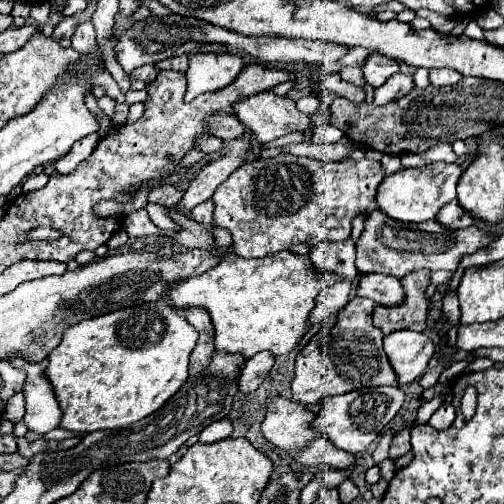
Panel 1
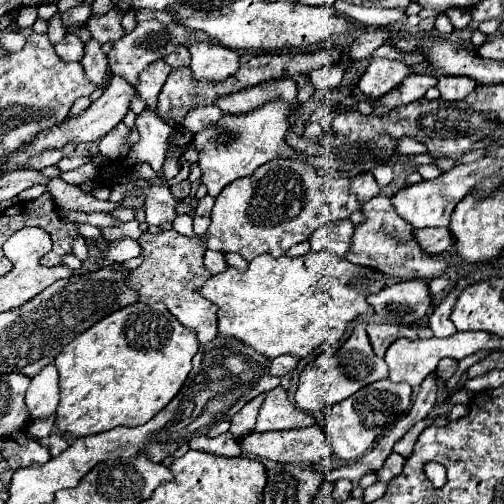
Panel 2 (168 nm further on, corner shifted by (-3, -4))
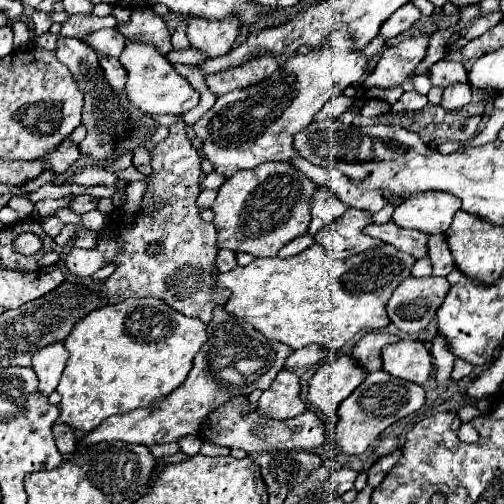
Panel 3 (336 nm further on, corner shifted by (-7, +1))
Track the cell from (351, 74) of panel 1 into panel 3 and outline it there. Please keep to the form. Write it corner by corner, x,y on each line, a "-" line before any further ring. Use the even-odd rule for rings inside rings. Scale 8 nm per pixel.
371,99
371,101
367,101
367,103
363,105
361,115
363,115
363,117
377,117
377,115
385,113
389,107
391,107
391,105
387,105
387,103
381,101
381,99

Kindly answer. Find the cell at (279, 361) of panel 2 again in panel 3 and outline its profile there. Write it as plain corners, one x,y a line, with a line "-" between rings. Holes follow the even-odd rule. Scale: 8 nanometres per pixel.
307,345
305,349
297,349
287,357
285,369
297,369
297,367
309,367
319,363
321,359
325,359
329,355
329,351
325,347
319,345

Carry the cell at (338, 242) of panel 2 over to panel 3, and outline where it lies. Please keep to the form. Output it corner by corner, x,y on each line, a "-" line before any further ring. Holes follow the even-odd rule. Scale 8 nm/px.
319,187
313,193
309,205
311,205
309,235
315,235
323,225
327,225
333,219
341,217
349,209
345,203
341,203
341,199
329,187

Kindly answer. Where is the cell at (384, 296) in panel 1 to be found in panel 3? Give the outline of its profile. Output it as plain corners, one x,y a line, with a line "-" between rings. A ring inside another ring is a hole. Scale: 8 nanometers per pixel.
409,277
391,295
387,315
391,323
405,333
423,331
435,317
447,291
449,283
445,277

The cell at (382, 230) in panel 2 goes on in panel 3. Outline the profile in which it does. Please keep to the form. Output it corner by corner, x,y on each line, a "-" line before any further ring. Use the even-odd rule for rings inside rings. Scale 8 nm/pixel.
347,209
347,213
333,221
333,229
323,229
315,235
315,241
321,243
329,253
339,259
347,259
365,251
367,247
375,247
381,241
365,237
361,231
371,223
371,213
361,209

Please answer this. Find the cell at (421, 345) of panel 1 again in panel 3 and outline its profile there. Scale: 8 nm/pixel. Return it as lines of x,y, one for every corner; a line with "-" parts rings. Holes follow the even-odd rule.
403,339
381,351
383,371
393,377
423,385
433,375
433,359
421,341

